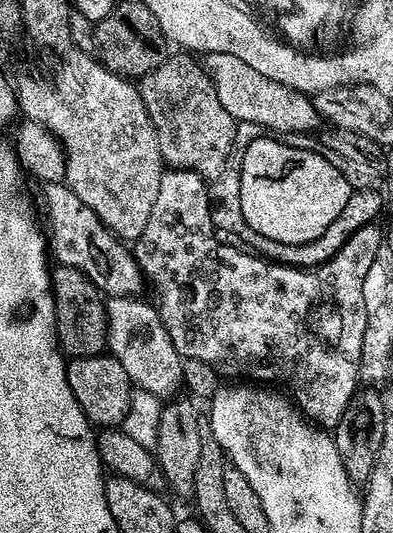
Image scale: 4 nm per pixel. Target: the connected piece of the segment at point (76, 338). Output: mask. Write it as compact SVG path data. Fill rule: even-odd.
M55 265L50 276L50 285L54 291L54 316L59 350L67 359L103 353L107 344L106 303L102 291L71 266Z

